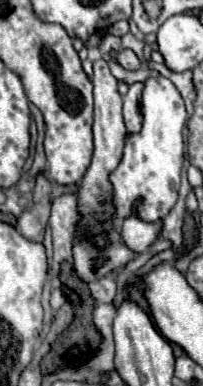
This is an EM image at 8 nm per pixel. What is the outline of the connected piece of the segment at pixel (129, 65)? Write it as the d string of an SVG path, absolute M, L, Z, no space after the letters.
M129 49L119 51L119 55L117 55L117 63L119 63L121 67L129 69L129 71L135 71L135 69L139 69L139 67L141 67L141 63L139 63L137 55L135 55L133 51L129 51Z

